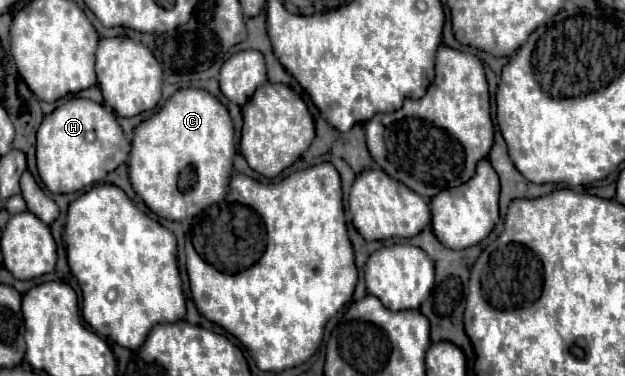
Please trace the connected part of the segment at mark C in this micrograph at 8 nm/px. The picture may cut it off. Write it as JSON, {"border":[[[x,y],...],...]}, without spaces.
{"border":[[[180,89],[164,103],[160,111],[134,129],[128,175],[134,191],[156,215],[170,221],[182,221],[186,217],[196,217],[204,209],[224,199],[228,181],[232,177],[235,154],[234,127],[228,109],[204,89]]]}

